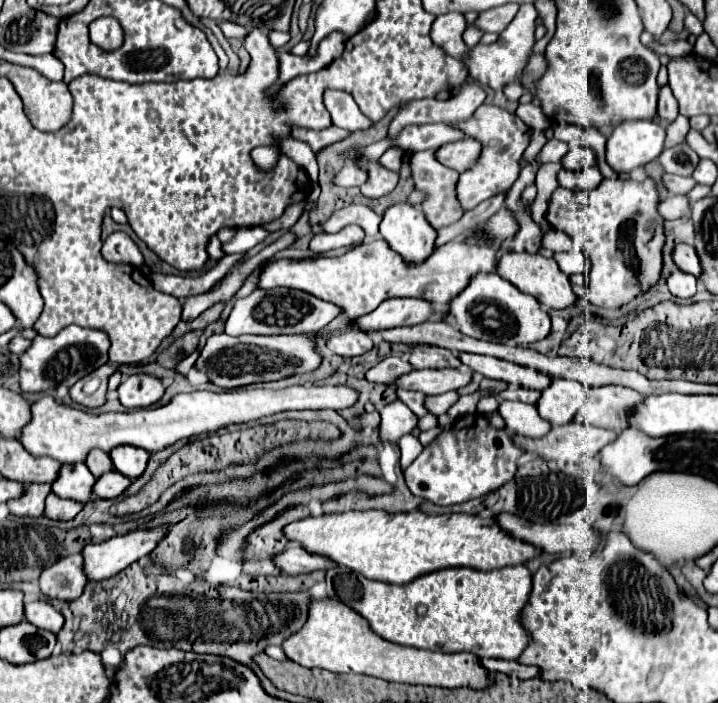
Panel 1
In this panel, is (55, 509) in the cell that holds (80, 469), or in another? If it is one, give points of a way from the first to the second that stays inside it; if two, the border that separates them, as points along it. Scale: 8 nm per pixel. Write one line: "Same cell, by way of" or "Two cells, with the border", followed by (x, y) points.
Two cells, with the border (52, 493), (58, 496), (58, 498), (74, 500), (74, 502), (79, 502), (84, 506)

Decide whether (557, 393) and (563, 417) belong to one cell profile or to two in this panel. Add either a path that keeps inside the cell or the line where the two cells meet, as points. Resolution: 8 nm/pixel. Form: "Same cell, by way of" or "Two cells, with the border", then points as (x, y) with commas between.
Same cell, by way of (561, 401)

